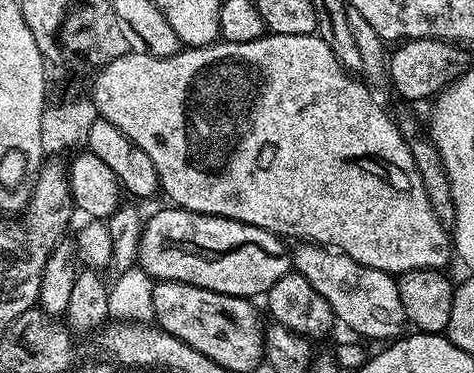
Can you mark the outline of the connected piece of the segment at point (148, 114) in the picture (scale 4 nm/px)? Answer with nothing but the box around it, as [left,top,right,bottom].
[93,32,453,276]

